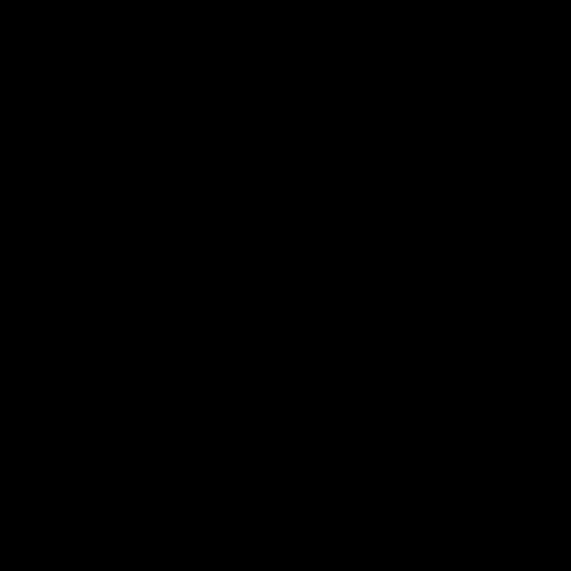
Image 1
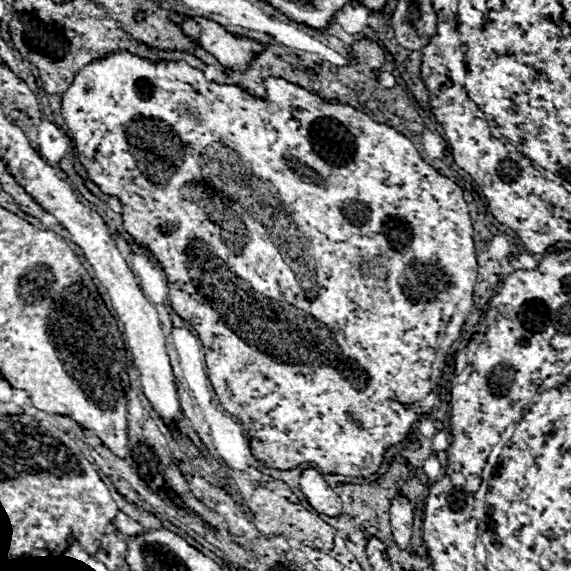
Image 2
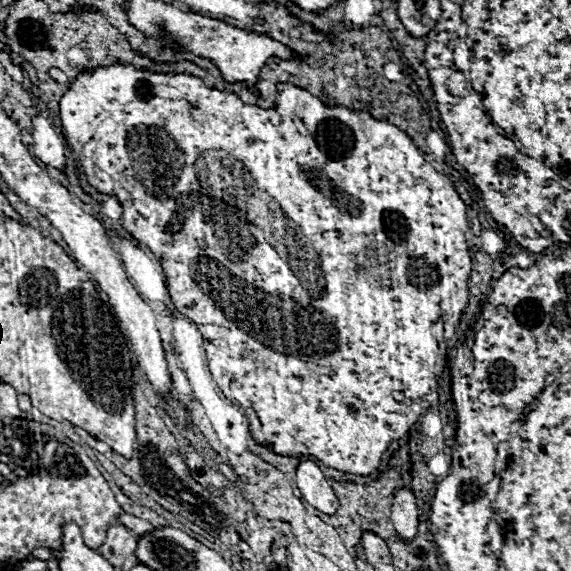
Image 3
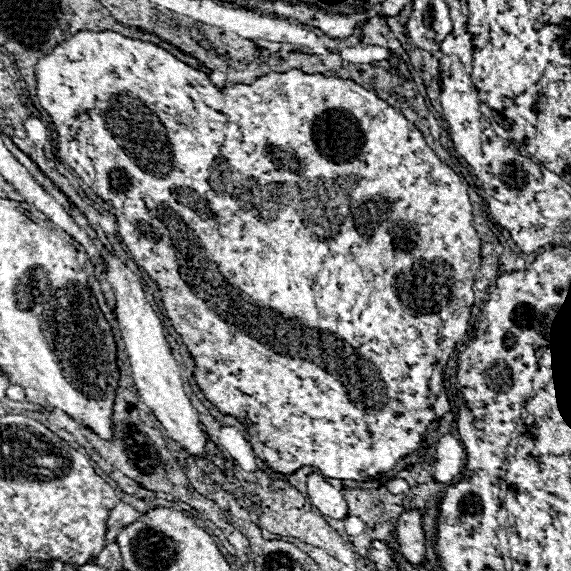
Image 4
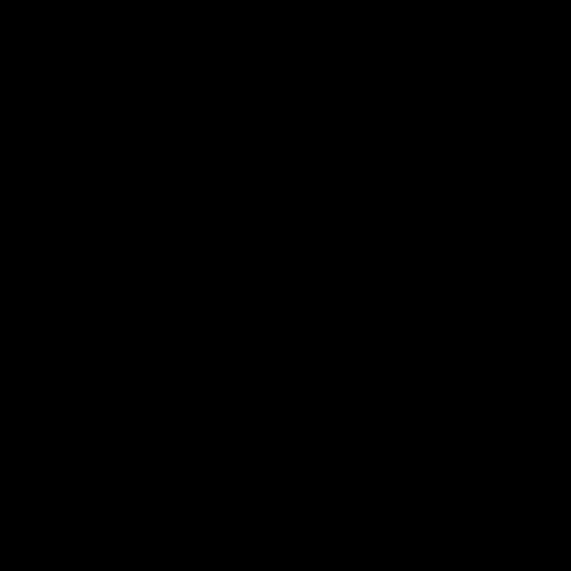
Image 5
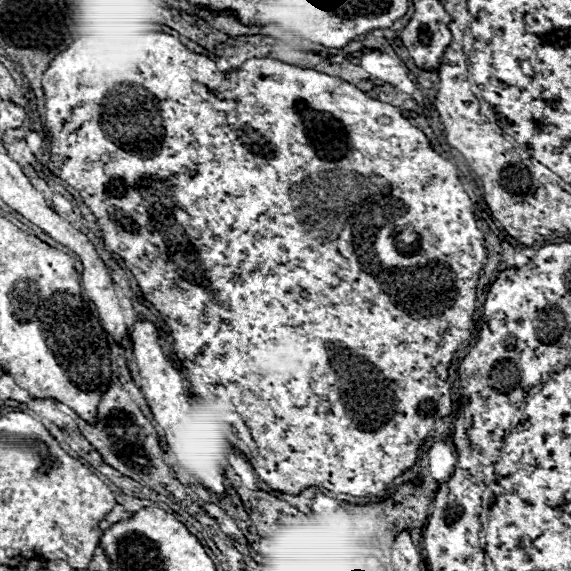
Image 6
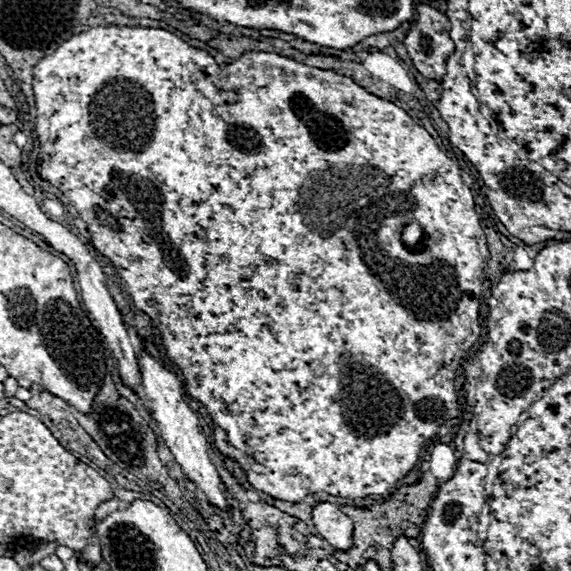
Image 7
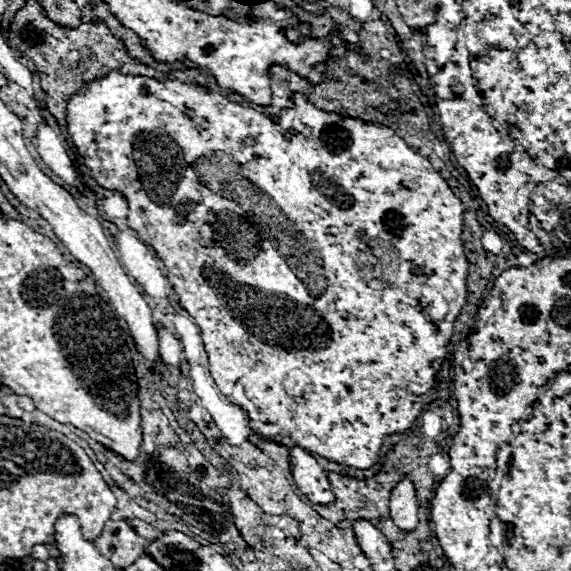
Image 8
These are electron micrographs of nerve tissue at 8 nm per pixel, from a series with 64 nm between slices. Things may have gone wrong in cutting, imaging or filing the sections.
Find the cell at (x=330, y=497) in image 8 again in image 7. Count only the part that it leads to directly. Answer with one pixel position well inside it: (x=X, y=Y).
(x=337, y=528)

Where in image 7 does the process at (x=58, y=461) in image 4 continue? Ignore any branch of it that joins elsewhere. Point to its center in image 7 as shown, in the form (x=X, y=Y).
(x=13, y=484)

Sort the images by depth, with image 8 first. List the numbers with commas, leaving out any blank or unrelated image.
8, 3, 2, 4, 6, 7

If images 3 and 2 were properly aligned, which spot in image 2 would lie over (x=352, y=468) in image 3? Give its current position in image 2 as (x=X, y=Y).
(x=351, y=466)

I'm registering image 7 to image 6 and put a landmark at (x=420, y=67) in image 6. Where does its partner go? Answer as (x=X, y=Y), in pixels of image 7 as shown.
(x=421, y=70)

